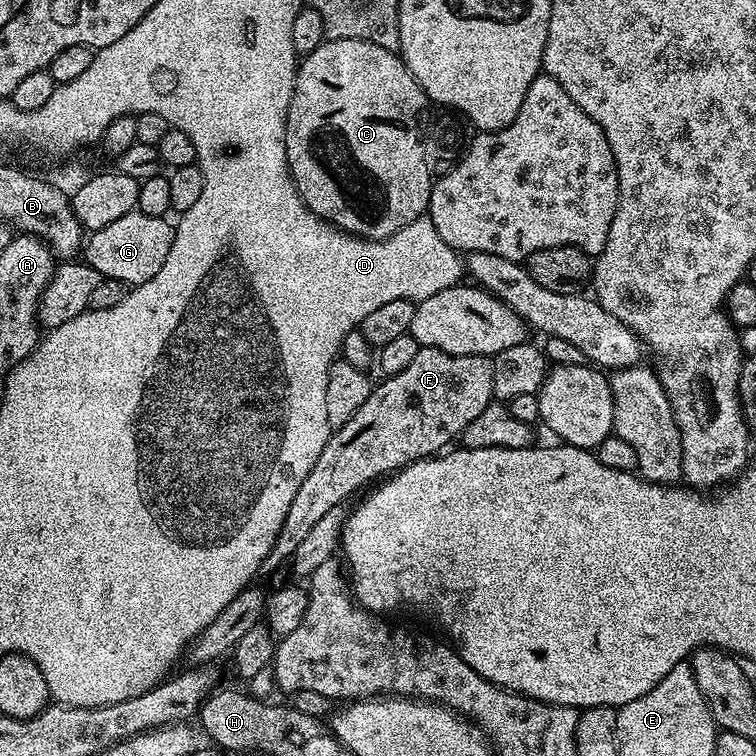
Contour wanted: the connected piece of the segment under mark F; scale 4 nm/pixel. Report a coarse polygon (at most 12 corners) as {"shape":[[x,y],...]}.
{"shape":[[420,347],[306,474],[256,574],[329,510],[443,453],[494,400],[487,356]]}

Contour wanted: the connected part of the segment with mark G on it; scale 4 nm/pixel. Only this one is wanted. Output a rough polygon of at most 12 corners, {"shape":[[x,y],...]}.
{"shape":[[139,210],[87,237],[83,263],[145,284],[162,270],[174,228]]}

